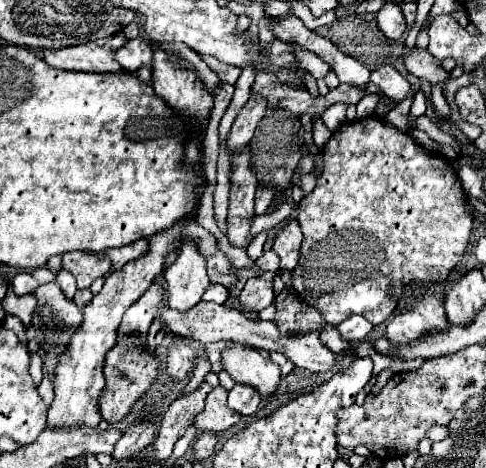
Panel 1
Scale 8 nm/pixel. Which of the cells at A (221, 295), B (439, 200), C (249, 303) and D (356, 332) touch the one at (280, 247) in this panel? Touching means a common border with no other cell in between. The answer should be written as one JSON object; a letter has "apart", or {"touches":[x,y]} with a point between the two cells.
{"A":"apart","B":{"touches":[301,243]},"C":"apart","D":"apart"}

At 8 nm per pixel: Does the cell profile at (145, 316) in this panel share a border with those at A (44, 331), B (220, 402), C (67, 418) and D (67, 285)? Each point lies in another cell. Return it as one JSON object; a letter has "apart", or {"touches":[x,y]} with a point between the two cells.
{"A":"apart","B":"apart","C":{"touches":[132,304]},"D":"apart"}

